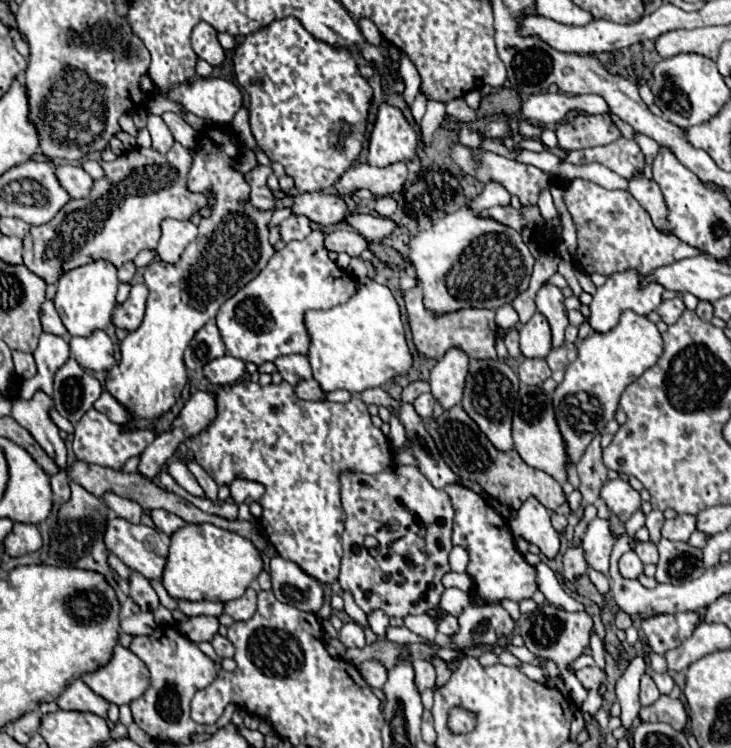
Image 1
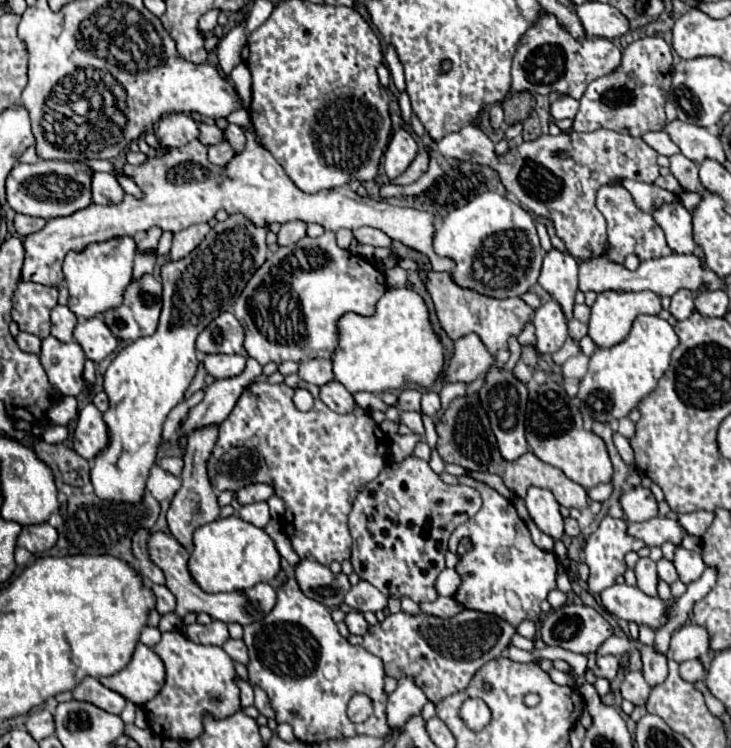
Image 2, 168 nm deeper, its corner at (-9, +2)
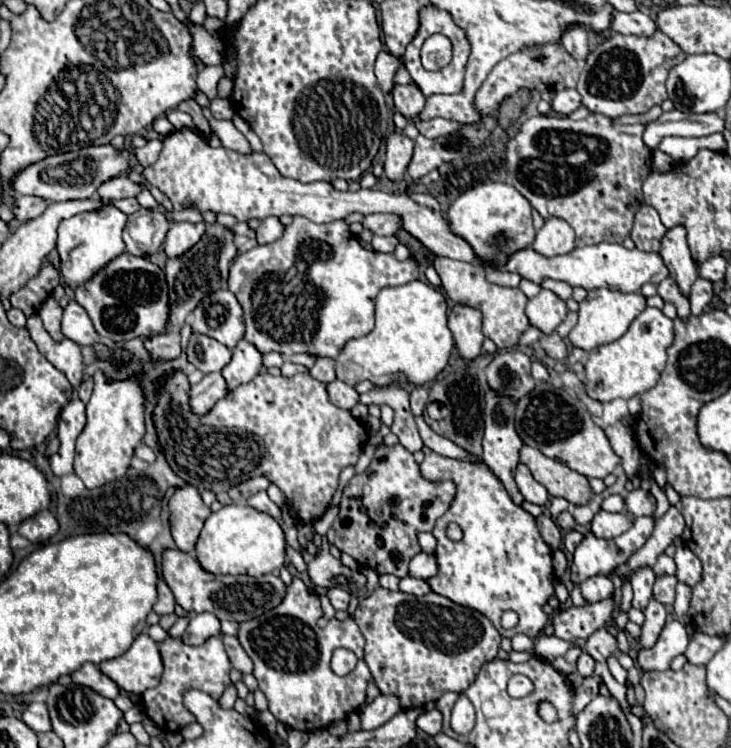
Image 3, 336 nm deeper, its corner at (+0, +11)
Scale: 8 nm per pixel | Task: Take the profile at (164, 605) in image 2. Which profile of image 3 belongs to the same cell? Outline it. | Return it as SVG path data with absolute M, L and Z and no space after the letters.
M159 579L157 589L159 589L159 599L157 599L157 603L155 603L153 611L155 611L157 615L173 613L173 611L175 611L175 597L173 597L173 593L171 593L169 585L167 585L163 579Z

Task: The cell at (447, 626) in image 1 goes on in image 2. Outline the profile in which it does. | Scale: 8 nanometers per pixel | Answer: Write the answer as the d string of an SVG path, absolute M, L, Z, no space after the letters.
M438 596L434 602L422 602L420 604L424 614L430 616L438 616L438 618L454 618L456 614L460 614L464 610L464 606L458 606L458 602L454 602L452 596Z

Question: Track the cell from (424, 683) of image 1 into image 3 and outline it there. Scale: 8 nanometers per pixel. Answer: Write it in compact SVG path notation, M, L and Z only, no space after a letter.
M379 695L371 705L367 705L359 717L361 717L361 729L377 729L391 717L395 717L401 711L399 699L393 695Z

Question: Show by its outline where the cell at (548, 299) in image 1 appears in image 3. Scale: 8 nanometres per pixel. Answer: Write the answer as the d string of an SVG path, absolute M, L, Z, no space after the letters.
M559 217L545 219L545 225L537 231L533 249L545 257L555 257L569 253L575 247L575 233L567 221Z

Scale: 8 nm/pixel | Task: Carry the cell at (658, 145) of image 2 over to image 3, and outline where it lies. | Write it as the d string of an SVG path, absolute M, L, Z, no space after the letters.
M665 137L659 143L659 149L671 155L677 163L685 163L699 151L699 139L685 139L685 137Z

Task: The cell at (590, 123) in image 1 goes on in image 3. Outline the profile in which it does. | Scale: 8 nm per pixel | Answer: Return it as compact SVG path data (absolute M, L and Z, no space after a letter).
M655 31L653 37L613 33L611 39L599 43L589 53L577 83L577 91L583 97L583 105L593 113L603 113L607 117L639 115L667 99L665 81L669 69L683 59L685 53L661 31Z

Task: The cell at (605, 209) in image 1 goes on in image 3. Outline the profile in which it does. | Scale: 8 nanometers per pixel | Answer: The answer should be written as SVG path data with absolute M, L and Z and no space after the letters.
M641 205L641 209L635 215L631 239L635 241L637 249L641 251L659 251L661 237L667 233L663 227L657 211L649 205Z

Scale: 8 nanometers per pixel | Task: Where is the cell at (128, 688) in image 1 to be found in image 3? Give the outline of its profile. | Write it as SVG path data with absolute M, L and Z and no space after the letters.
M143 631L129 651L115 659L107 659L99 669L111 677L127 693L141 695L149 687L155 687L163 673L163 661L159 655L159 645Z

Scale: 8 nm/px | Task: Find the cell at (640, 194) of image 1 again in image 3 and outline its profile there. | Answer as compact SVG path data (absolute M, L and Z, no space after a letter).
M673 227L667 231L667 235L661 241L661 257L665 265L669 265L669 277L673 277L681 293L689 297L689 289L699 277L699 271L689 253L683 227Z

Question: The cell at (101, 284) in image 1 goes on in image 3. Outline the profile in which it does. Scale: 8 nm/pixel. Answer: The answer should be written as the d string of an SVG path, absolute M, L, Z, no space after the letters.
M103 205L101 209L89 213L77 213L59 223L57 229L57 251L61 257L61 275L69 287L77 287L91 279L95 271L105 267L111 259L125 251L125 243L121 239L127 215L121 213L113 205Z

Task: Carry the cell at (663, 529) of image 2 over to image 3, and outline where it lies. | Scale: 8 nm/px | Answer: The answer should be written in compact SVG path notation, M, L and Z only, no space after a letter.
M599 511L591 521L591 533L601 539L613 539L631 527L633 519L627 513L607 513Z

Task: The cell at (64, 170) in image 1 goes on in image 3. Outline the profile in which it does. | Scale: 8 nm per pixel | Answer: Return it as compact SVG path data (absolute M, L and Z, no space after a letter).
M115 177L99 187L99 197L101 199L125 199L125 197L137 197L141 191L139 183L133 183L127 177Z

